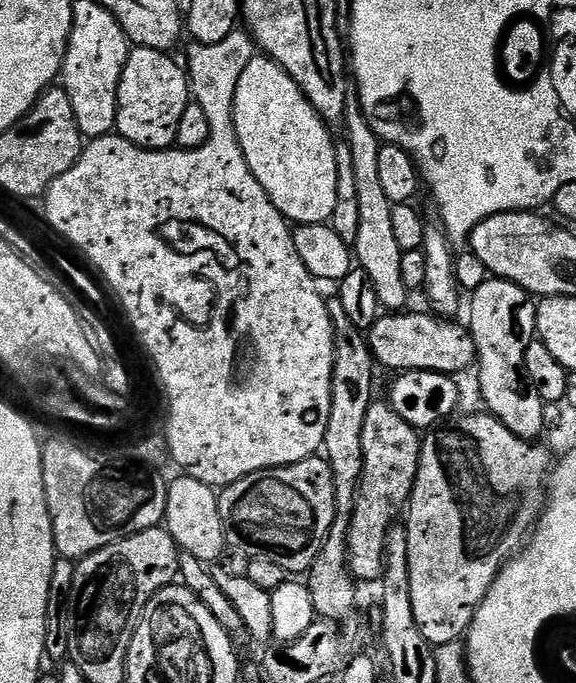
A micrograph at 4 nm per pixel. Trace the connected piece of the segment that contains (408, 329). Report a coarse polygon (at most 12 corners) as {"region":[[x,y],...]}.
{"region":[[424,312],[381,314],[366,337],[375,363],[457,374],[472,333]]}

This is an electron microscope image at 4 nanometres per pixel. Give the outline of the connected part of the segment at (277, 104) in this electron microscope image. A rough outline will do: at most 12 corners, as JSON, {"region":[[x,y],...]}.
{"region":[[271,56],[242,70],[232,121],[285,220],[329,223],[333,133]]}

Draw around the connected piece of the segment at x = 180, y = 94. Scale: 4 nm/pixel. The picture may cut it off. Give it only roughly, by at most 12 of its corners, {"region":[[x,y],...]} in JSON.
{"region":[[133,47],[115,131],[175,145],[189,77],[167,52]]}

